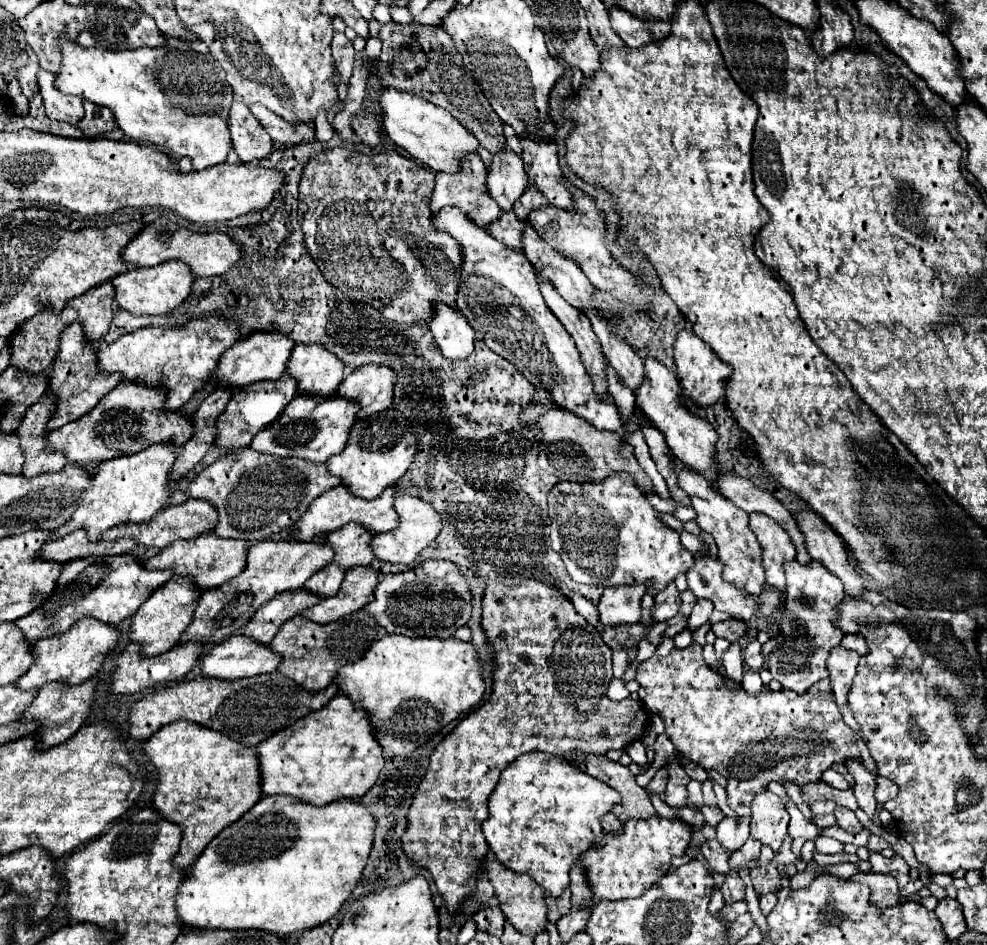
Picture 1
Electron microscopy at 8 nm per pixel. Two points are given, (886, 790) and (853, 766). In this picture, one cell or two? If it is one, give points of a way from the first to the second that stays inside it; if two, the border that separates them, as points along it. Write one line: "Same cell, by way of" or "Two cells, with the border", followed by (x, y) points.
Two cells, with the border (877, 776), (877, 789), (875, 790), (875, 800), (878, 802), (878, 805), (880, 807)

